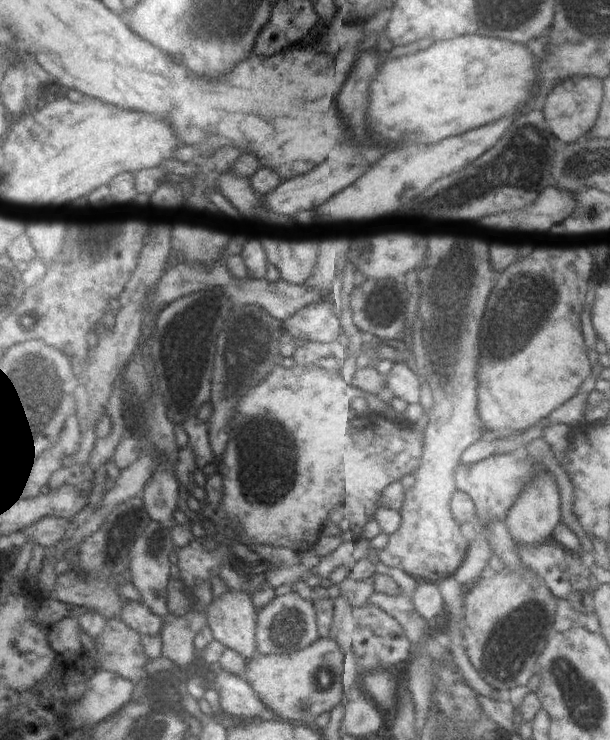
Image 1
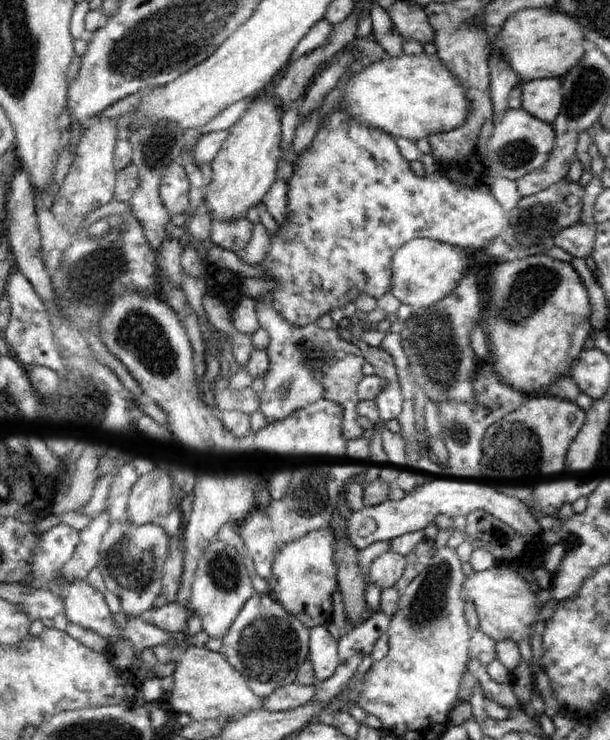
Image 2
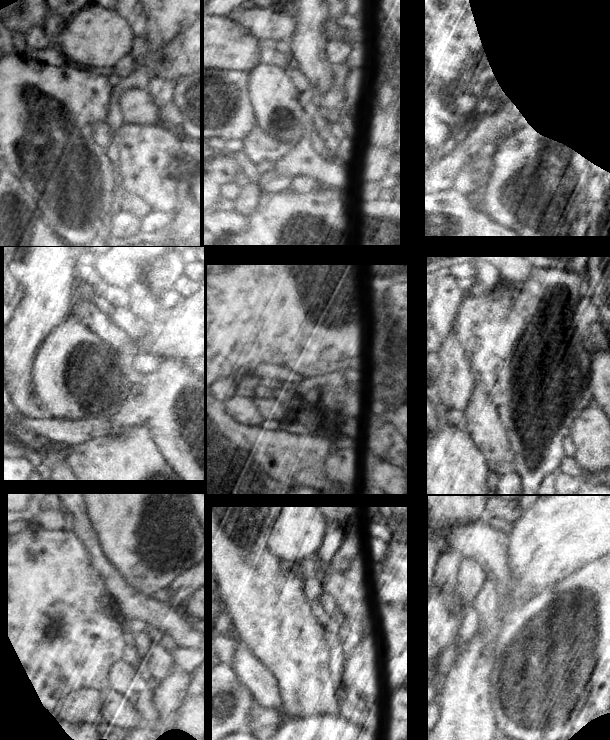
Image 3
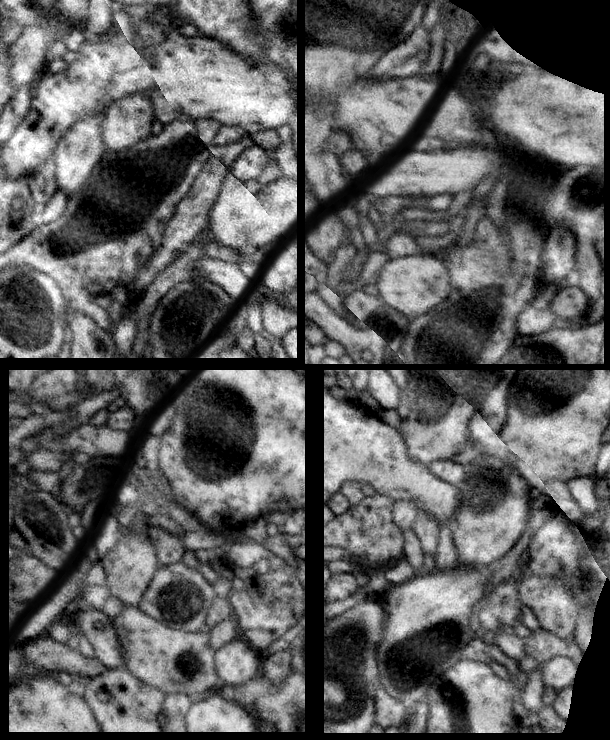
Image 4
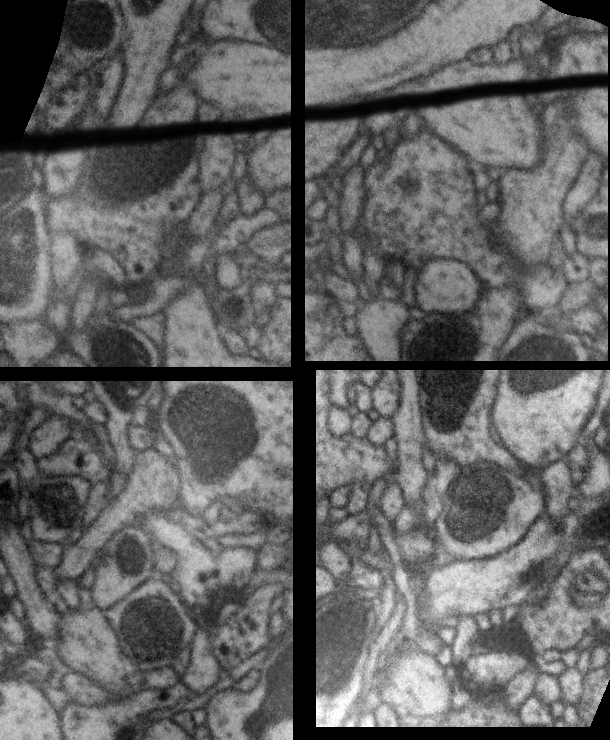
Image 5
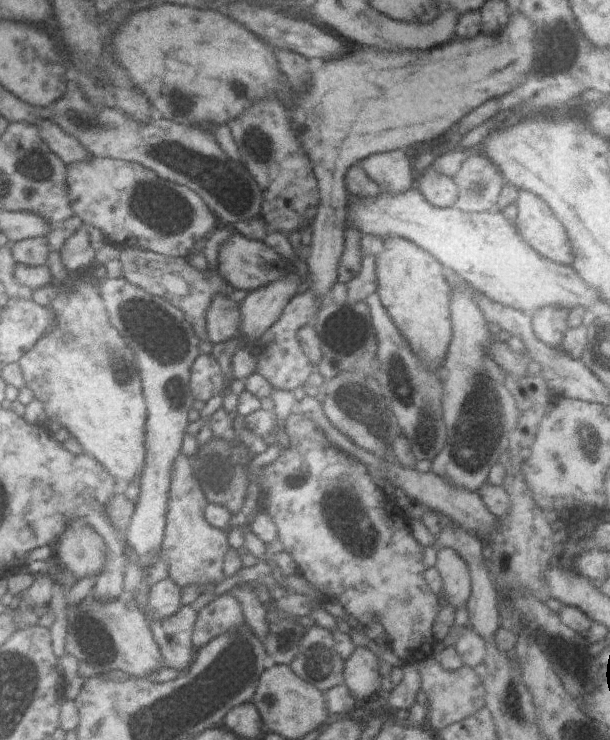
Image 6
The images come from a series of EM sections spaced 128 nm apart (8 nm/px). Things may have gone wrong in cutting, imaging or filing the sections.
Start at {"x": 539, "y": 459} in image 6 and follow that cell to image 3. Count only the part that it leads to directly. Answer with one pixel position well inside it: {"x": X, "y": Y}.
{"x": 535, "y": 189}

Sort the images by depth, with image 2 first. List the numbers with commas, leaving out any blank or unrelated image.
2, 5, 3, 4, 1, 6

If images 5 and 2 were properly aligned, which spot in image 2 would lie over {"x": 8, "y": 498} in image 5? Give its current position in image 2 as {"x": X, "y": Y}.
{"x": 94, "y": 584}

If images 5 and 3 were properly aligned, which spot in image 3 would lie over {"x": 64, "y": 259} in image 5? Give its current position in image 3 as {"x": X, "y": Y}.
{"x": 521, "y": 268}

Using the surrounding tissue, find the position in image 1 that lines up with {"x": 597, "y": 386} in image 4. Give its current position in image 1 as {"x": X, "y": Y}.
{"x": 566, "y": 296}

